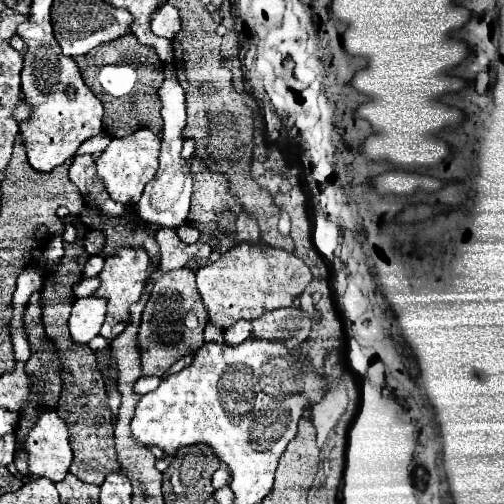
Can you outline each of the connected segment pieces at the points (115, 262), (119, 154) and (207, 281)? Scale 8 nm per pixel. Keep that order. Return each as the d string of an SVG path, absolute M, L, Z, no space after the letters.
M117 247L115 255L105 257L105 265L103 265L101 273L97 275L101 285L93 291L93 297L107 299L107 317L105 317L105 323L99 333L101 337L111 341L129 325L129 309L143 295L143 289L145 289L145 283L149 277L149 265L151 265L151 257L141 247Z
M137 129L135 133L111 139L107 149L95 159L97 177L103 181L107 193L111 199L125 201L125 203L137 203L141 199L141 193L145 185L155 177L157 161L159 161L159 149L161 149L161 133L153 129Z
M241 243L221 255L215 263L199 267L197 289L207 307L209 323L229 329L237 321L257 319L267 311L291 307L295 297L311 283L309 267L295 255L265 243Z

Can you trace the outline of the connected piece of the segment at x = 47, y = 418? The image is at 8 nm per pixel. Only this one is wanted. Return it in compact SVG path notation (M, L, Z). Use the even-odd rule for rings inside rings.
M39 407L37 423L27 429L27 433L21 441L17 441L17 447L19 447L17 453L25 455L25 459L27 459L29 477L47 477L53 483L57 483L57 481L63 481L63 477L67 475L73 453L71 453L71 447L69 447L67 425L65 425L65 421L61 421L61 417L57 415L55 409Z

